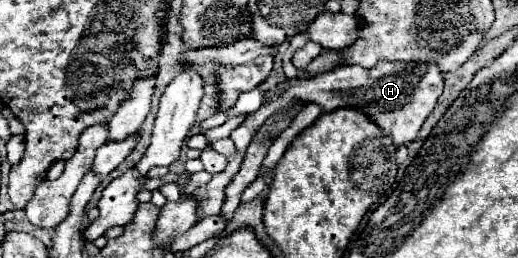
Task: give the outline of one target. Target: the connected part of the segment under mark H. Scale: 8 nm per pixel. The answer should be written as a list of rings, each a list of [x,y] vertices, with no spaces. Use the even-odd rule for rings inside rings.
[[[388,60],[378,62],[370,70],[362,68],[362,66],[342,66],[332,72],[318,74],[312,80],[290,80],[290,88],[280,96],[276,96],[274,90],[270,90],[268,94],[272,96],[272,100],[268,104],[260,106],[260,110],[256,110],[254,114],[250,114],[246,118],[246,122],[230,134],[230,138],[236,144],[236,154],[228,158],[226,169],[215,174],[210,182],[194,191],[193,195],[195,194],[195,197],[200,200],[198,217],[204,218],[221,212],[225,200],[225,188],[236,176],[236,172],[240,170],[246,148],[250,146],[256,128],[260,128],[266,118],[270,118],[274,112],[288,106],[292,100],[298,98],[304,102],[308,102],[308,100],[316,102],[326,112],[336,110],[338,106],[356,108],[356,110],[368,114],[372,120],[376,120],[376,124],[382,126],[382,130],[388,136],[392,136],[396,146],[402,146],[402,144],[416,140],[424,120],[434,110],[436,100],[440,98],[442,92],[444,92],[444,76],[442,76],[440,68],[436,68],[436,64],[412,64],[412,62],[388,62]]]

